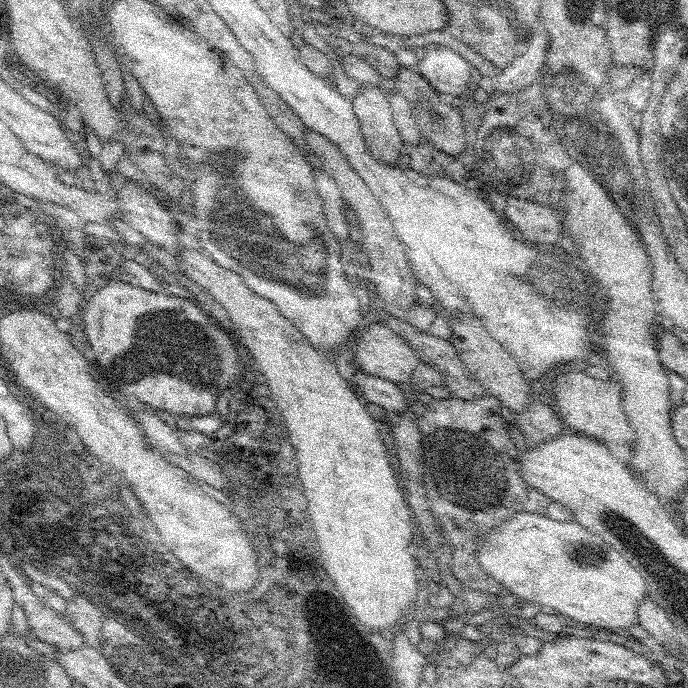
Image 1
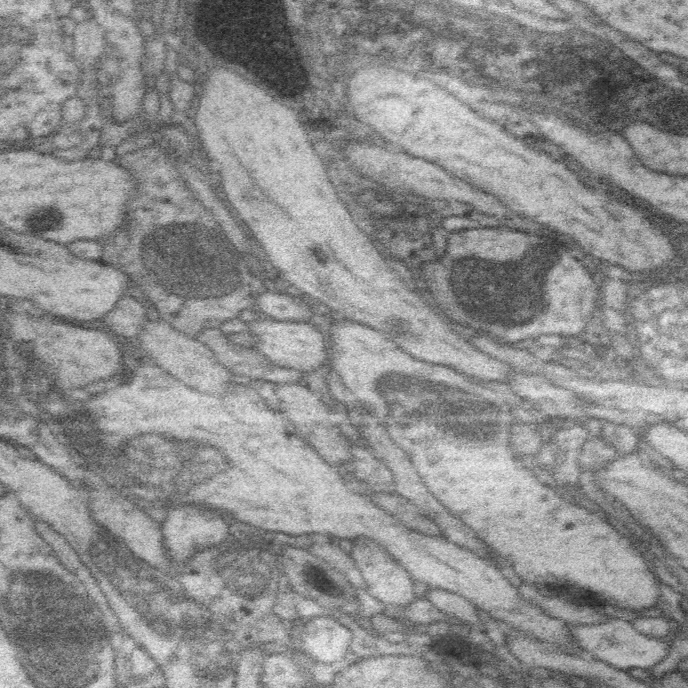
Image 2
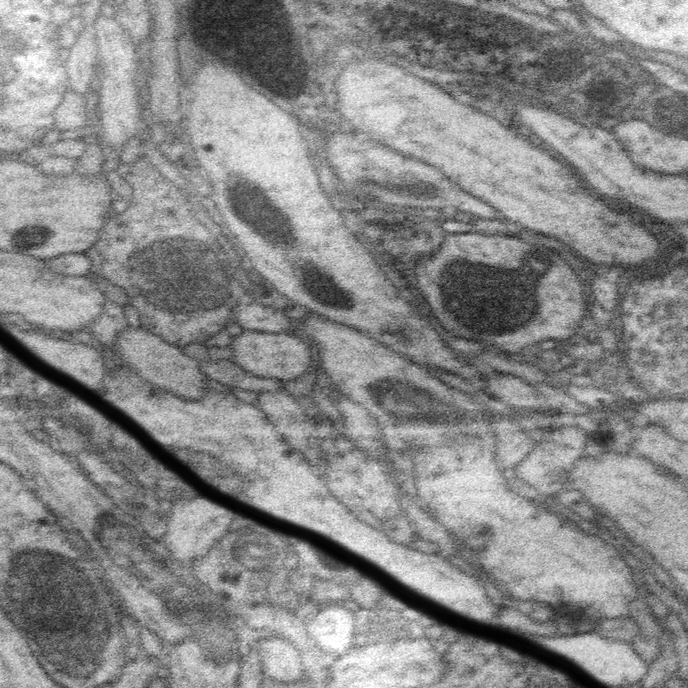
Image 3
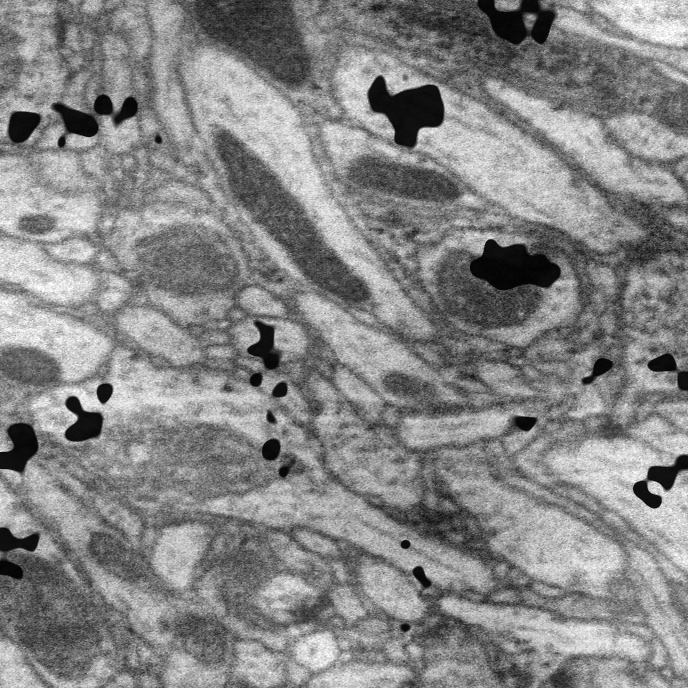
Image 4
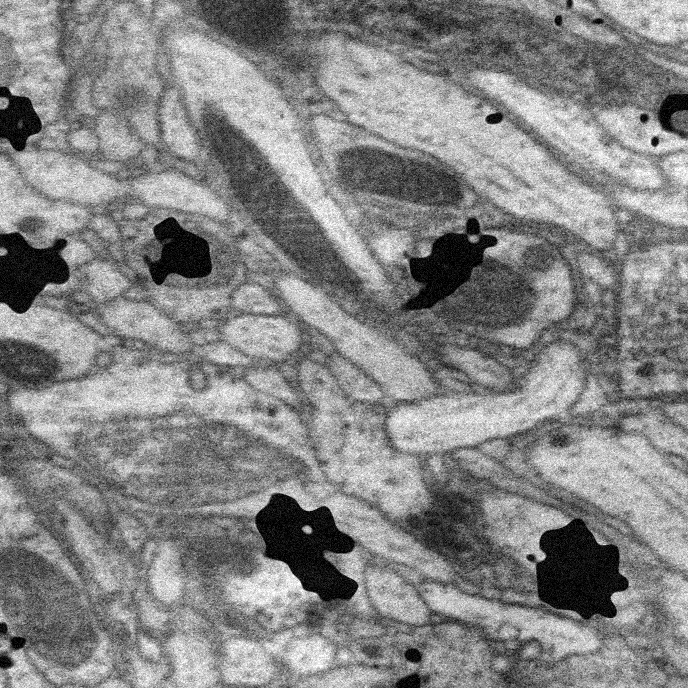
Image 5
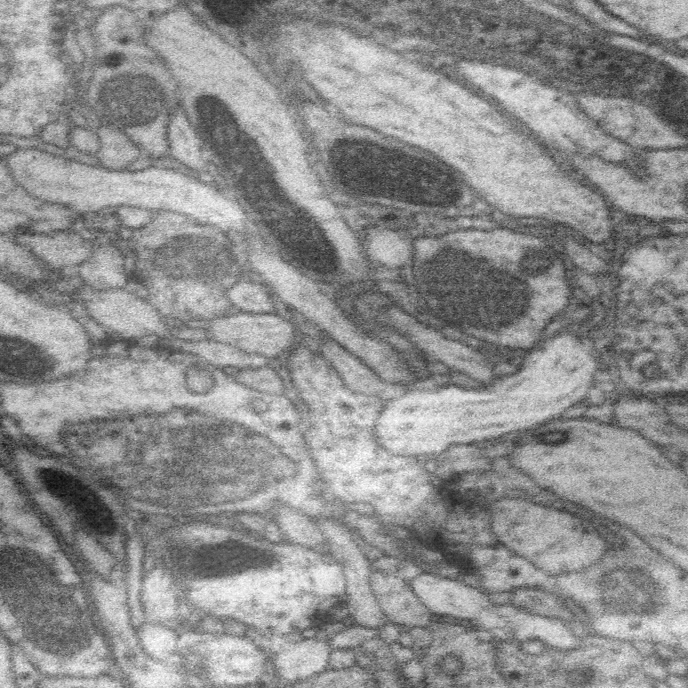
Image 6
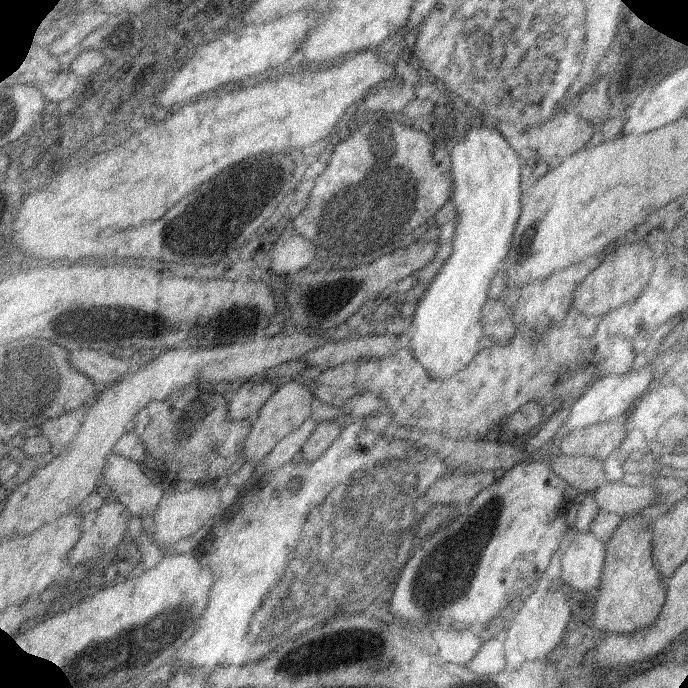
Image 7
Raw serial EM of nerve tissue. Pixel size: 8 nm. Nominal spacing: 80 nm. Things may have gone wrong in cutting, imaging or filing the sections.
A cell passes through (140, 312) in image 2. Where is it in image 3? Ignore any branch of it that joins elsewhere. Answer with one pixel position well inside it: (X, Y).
(112, 320)

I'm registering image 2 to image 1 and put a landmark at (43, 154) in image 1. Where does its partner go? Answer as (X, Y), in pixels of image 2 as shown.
(687, 435)

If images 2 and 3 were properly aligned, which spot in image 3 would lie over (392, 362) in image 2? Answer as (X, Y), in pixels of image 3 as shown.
(386, 371)

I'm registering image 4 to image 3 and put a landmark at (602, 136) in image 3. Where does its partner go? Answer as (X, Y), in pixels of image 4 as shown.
(604, 132)

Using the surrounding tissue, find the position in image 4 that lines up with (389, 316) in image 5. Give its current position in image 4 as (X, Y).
(389, 316)

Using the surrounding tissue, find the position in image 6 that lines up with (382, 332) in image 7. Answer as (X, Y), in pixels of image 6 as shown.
(375, 369)

